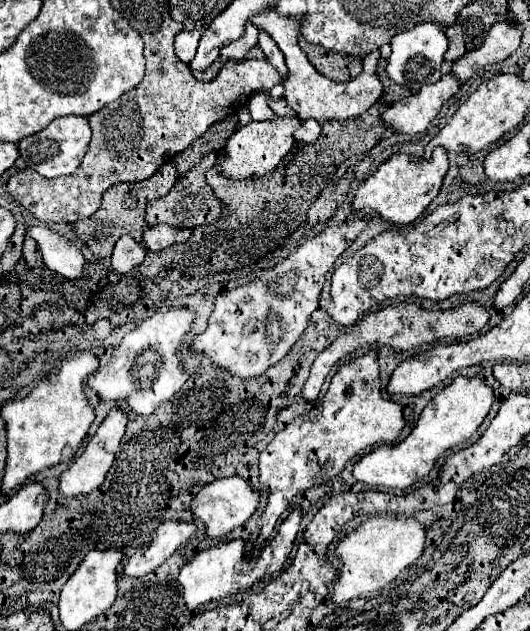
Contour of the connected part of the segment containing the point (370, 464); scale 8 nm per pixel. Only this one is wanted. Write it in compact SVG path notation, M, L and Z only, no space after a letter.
M456 377L450 385L436 393L436 397L422 409L420 419L412 433L400 441L398 445L380 445L374 451L366 453L354 465L354 477L368 487L378 489L408 489L422 477L430 473L436 459L448 451L470 439L474 431L486 419L490 405L494 403L494 391L480 377Z

